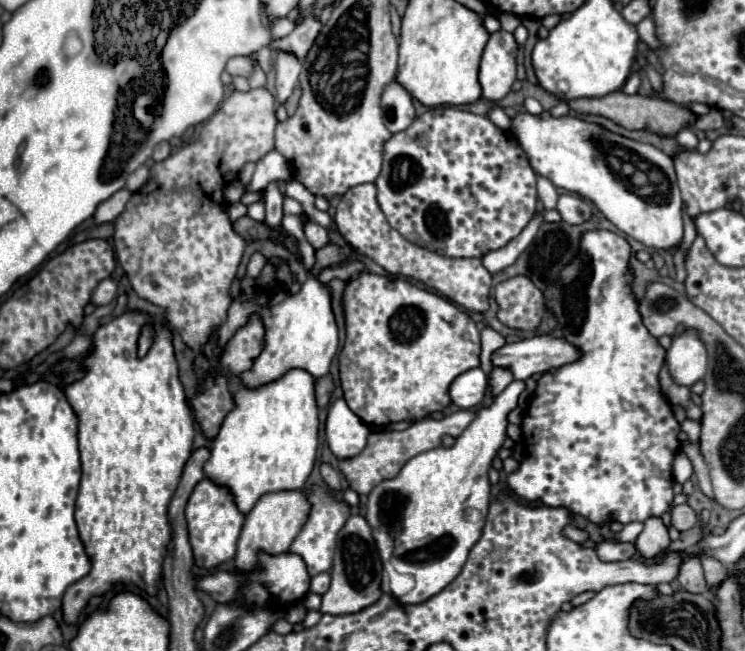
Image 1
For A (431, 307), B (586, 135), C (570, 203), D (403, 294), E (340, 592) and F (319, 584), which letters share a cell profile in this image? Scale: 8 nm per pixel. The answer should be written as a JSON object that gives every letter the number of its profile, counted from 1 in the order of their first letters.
{"A":1,"B":2,"C":3,"D":1,"E":4,"F":5}

